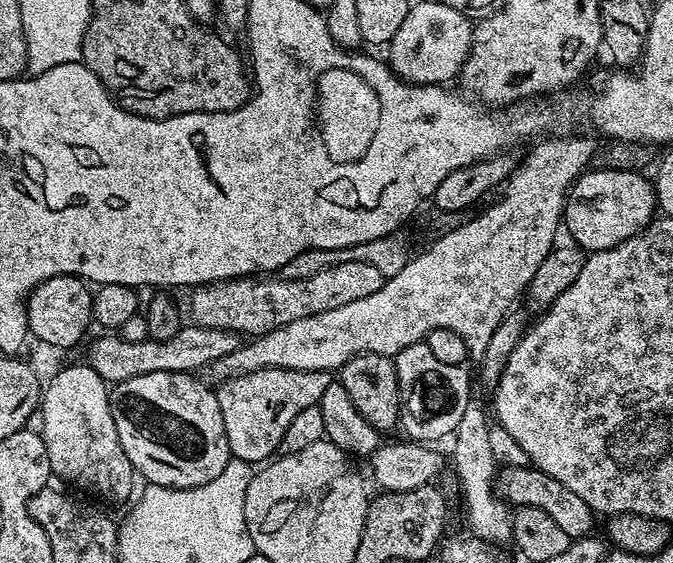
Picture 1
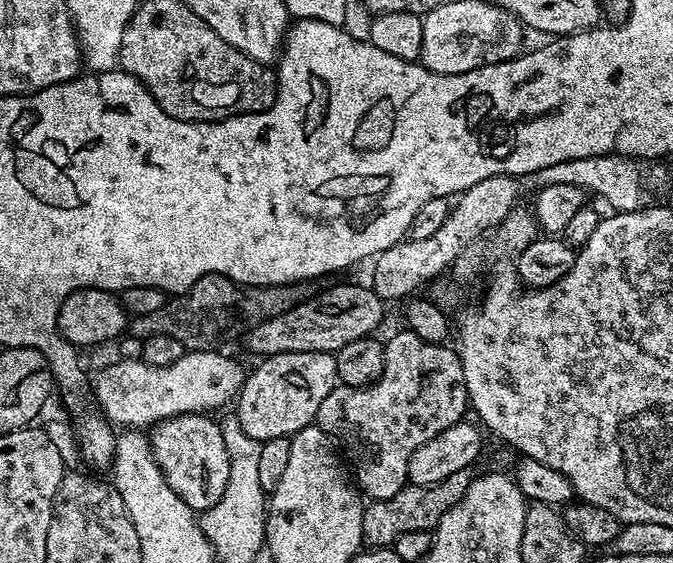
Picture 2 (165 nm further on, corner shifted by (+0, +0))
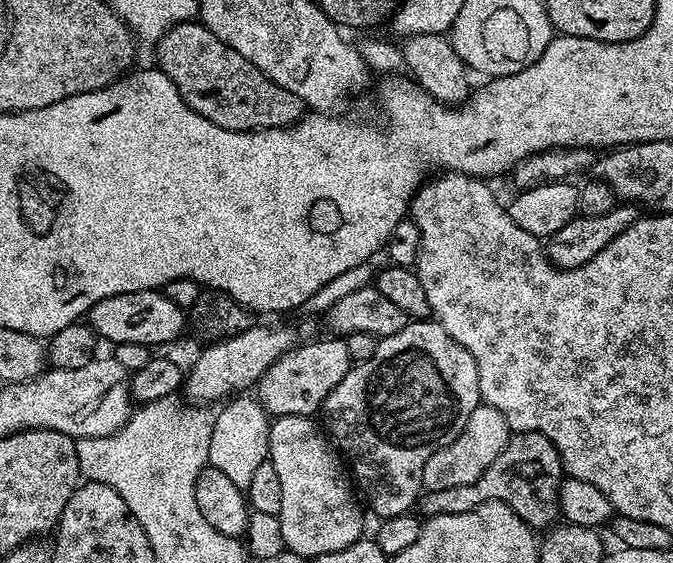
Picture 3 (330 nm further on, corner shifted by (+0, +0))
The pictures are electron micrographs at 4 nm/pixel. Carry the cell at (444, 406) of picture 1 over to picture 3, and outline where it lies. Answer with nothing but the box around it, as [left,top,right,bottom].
[322,318,481,518]

